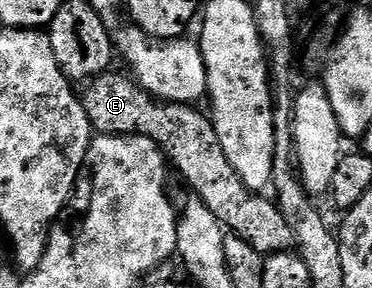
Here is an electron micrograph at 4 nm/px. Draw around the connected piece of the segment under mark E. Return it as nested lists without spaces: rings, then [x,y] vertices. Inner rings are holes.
[[[115,69],[108,70],[102,75],[96,75],[86,84],[86,87],[87,92],[82,92],[81,98],[92,128],[101,135],[149,136],[167,156],[170,166],[174,170],[176,167],[183,174],[188,185],[195,190],[192,191],[194,198],[200,199],[209,209],[209,213],[213,213],[213,217],[217,217],[230,234],[249,241],[249,245],[253,245],[253,249],[257,249],[265,257],[280,251],[291,251],[296,246],[295,233],[289,221],[285,221],[285,217],[279,212],[278,203],[268,196],[267,200],[266,194],[250,191],[245,181],[241,181],[237,169],[229,165],[225,157],[225,149],[221,149],[221,141],[217,137],[210,118],[204,112],[202,115],[198,106],[160,101],[139,86],[130,74],[118,75]]]

